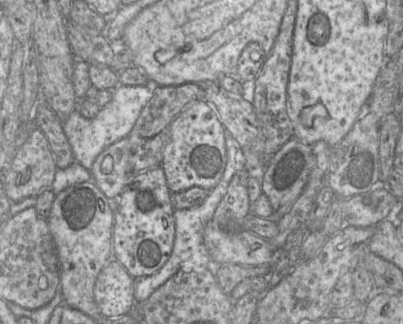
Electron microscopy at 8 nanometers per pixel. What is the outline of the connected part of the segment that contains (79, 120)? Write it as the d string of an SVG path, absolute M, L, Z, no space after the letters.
M119 84L112 91L110 102L102 107L93 119L83 117L80 111L75 109L62 121L74 160L87 170L91 170L95 159L102 151L115 142L128 137L143 107L152 97L152 84L136 86Z

